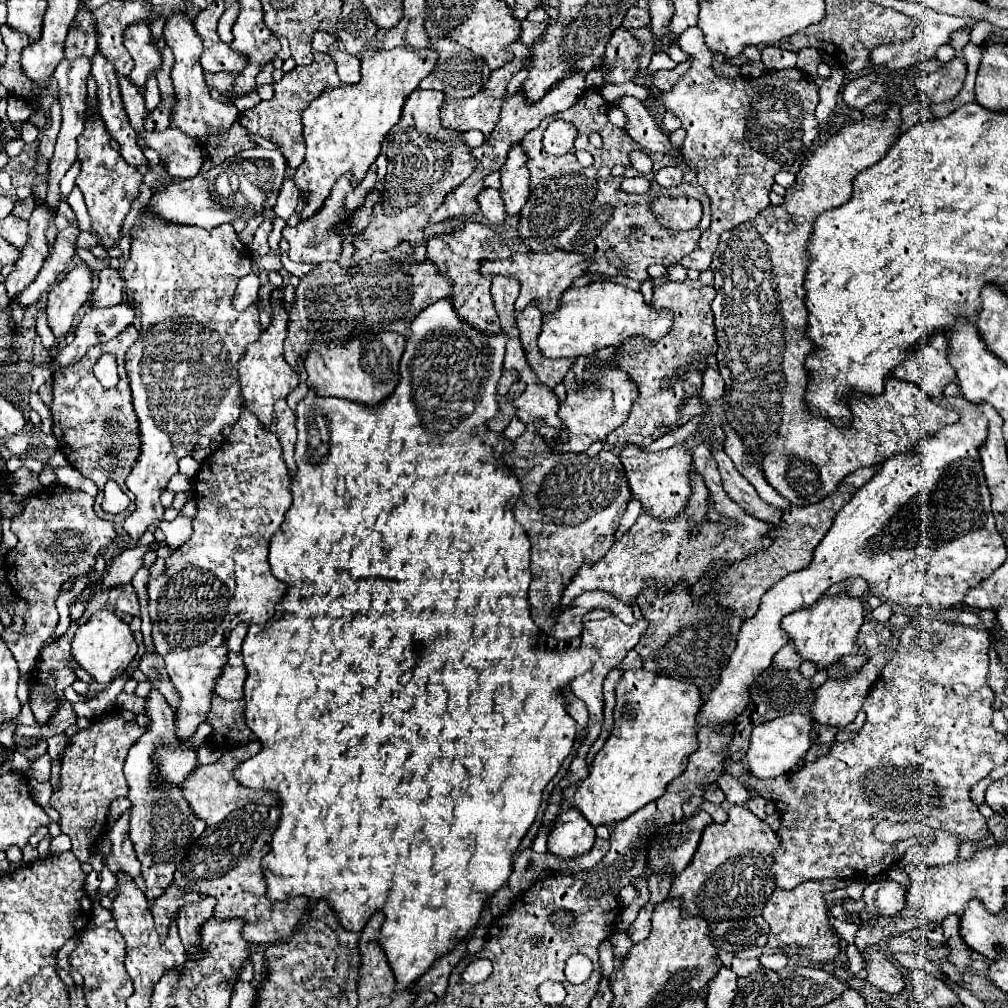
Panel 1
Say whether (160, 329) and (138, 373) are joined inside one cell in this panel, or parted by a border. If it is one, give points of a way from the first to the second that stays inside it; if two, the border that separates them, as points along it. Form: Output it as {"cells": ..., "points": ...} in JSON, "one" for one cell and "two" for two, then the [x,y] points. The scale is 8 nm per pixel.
{"cells":"one","points":[[139,348],[135,368]]}

